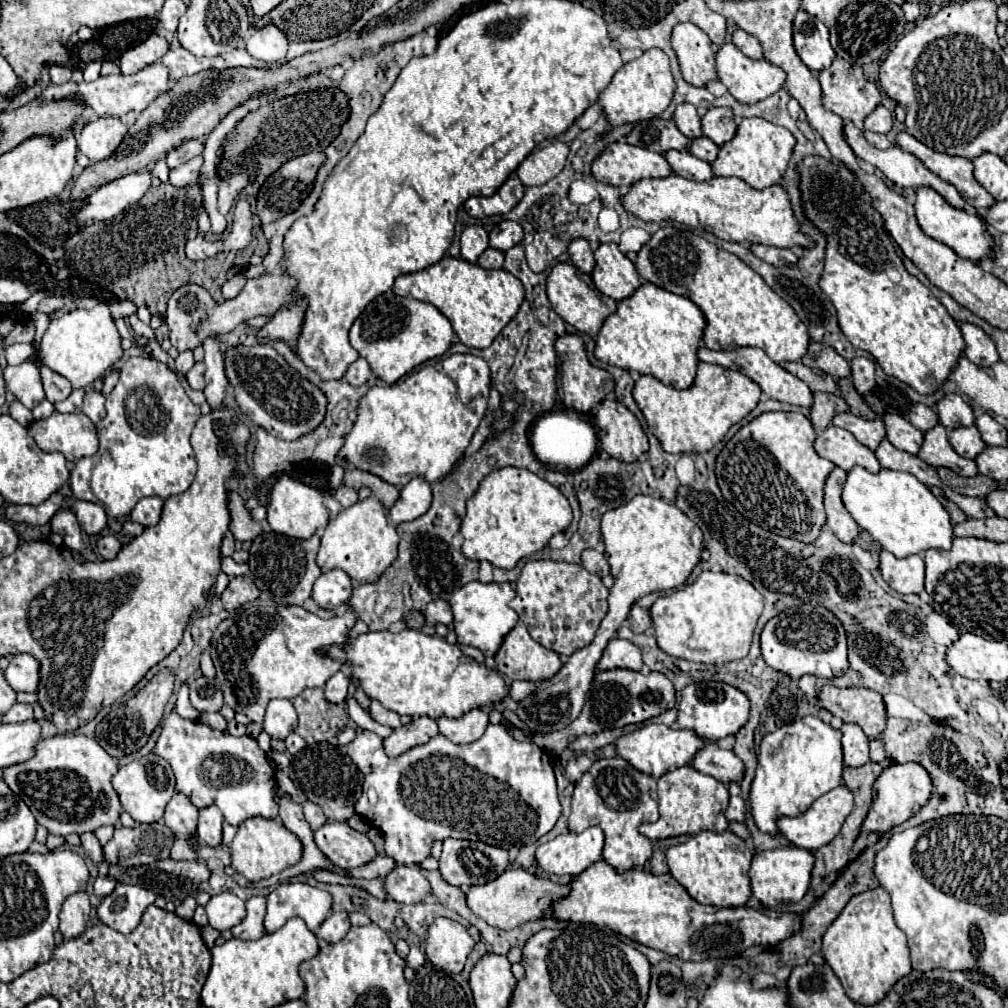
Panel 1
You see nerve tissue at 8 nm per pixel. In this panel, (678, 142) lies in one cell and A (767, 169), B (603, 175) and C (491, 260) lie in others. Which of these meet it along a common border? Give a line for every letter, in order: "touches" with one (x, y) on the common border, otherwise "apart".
A: apart
B: touches (644, 148)
C: apart

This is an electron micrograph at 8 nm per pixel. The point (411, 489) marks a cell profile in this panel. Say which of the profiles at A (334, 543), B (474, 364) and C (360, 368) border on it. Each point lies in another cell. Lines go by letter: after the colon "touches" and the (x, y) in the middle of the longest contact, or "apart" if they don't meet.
A: touches (389, 519)
B: touches (420, 478)
C: apart

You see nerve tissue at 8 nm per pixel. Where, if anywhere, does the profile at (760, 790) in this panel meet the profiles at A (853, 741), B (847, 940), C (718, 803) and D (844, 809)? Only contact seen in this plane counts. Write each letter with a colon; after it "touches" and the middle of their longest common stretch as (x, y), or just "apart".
A: touches (842, 747)
B: apart
C: apart
D: touches (806, 809)

